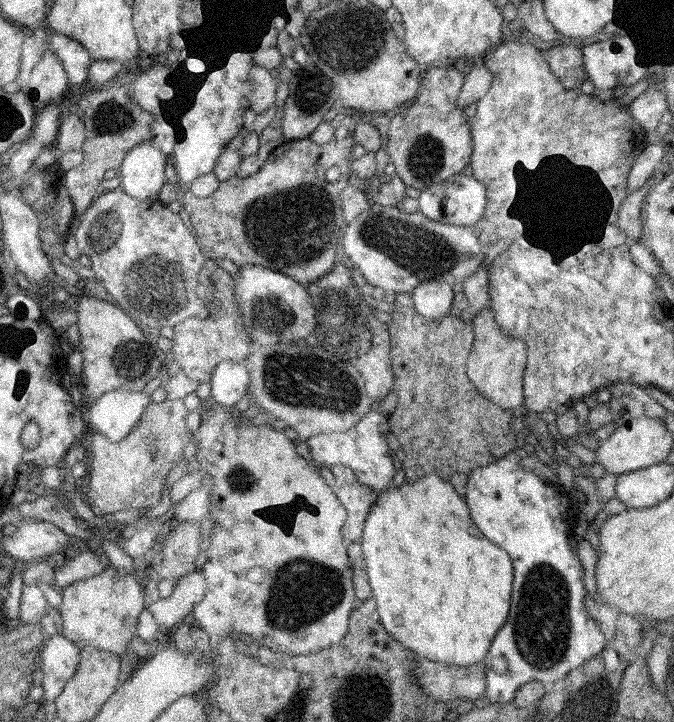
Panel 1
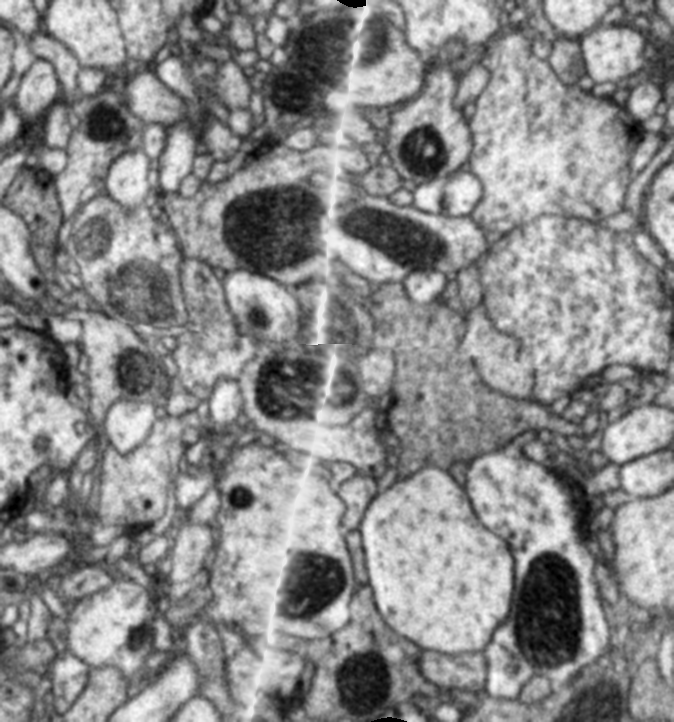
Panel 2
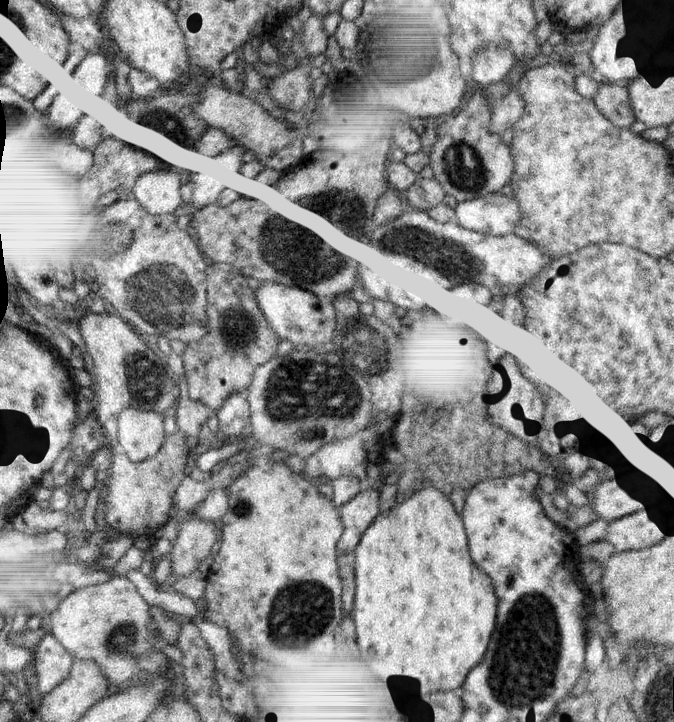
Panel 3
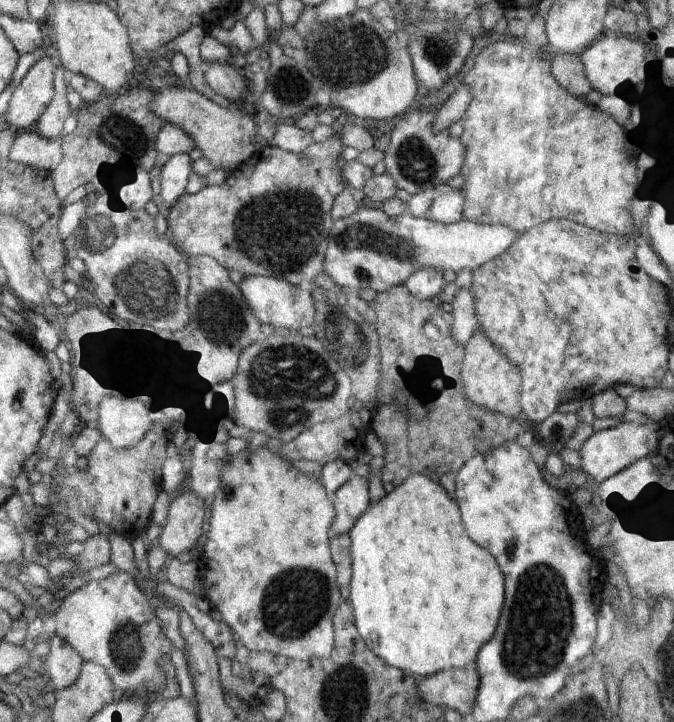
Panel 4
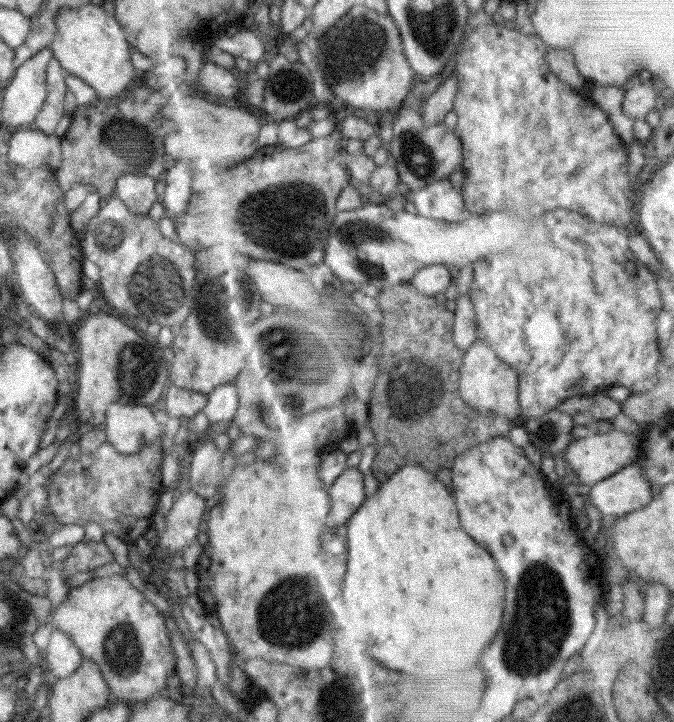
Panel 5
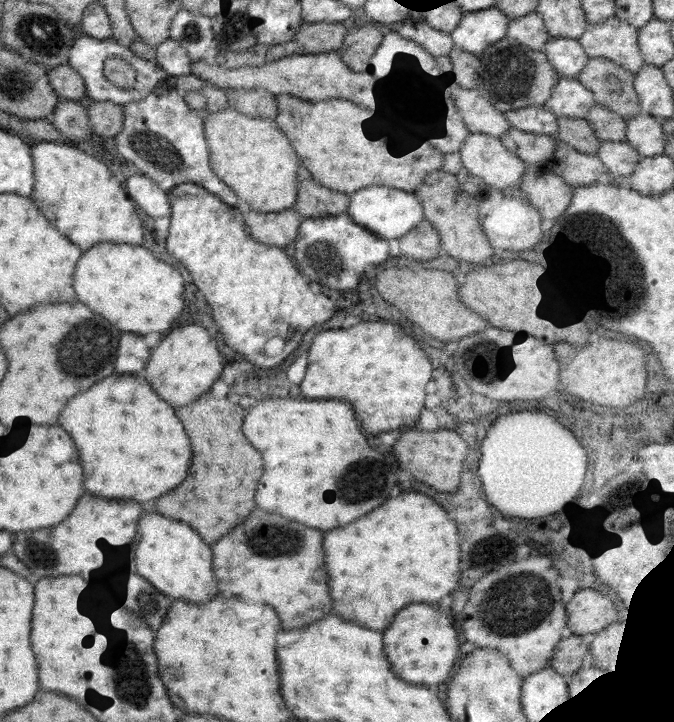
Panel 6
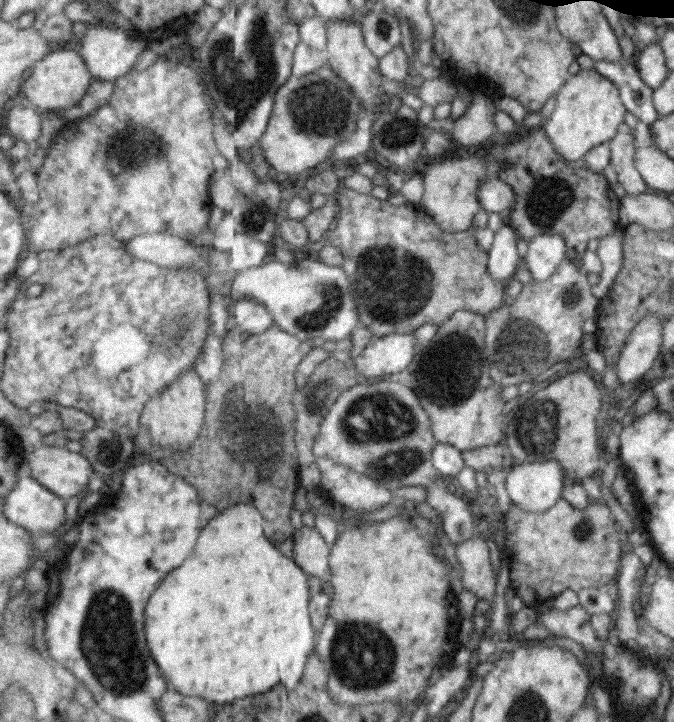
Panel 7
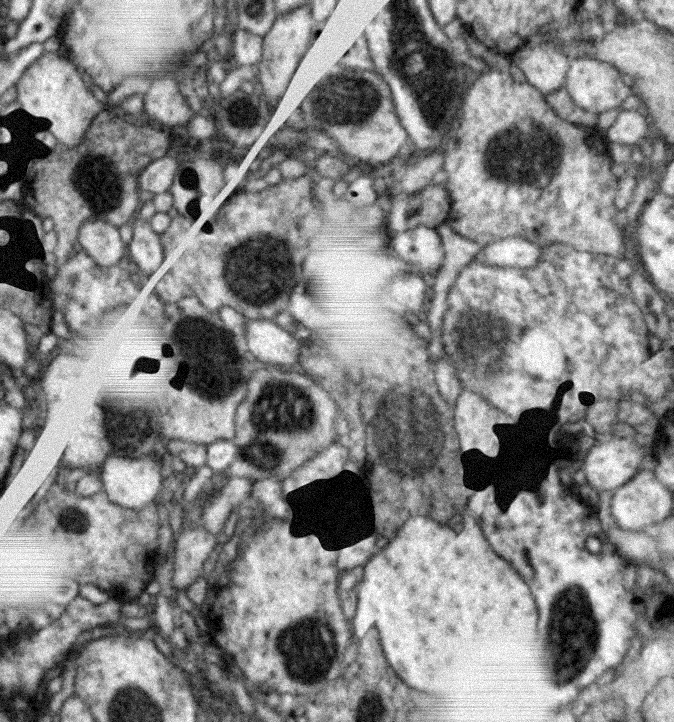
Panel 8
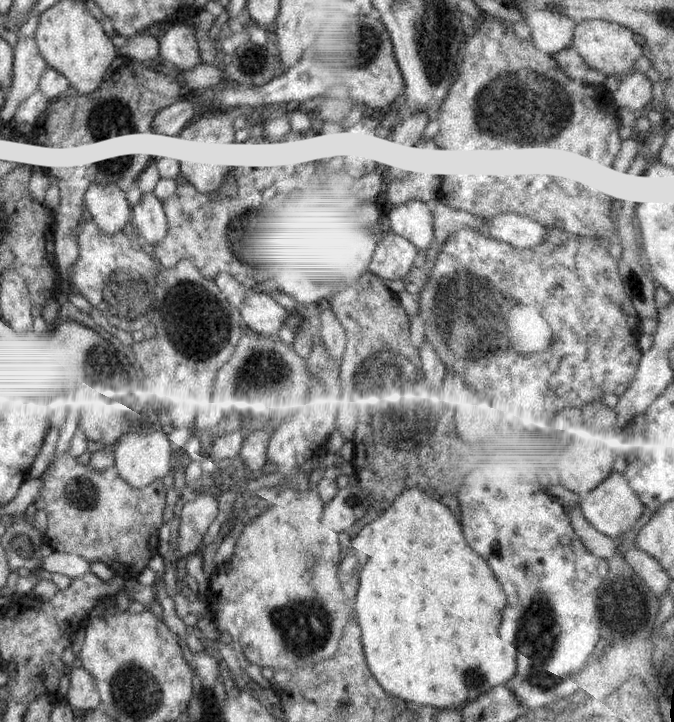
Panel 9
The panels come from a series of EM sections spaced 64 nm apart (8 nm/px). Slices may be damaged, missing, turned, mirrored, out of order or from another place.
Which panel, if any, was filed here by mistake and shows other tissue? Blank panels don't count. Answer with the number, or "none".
6

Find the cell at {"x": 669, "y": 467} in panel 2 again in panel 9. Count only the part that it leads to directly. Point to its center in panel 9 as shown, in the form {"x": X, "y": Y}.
{"x": 612, "y": 509}

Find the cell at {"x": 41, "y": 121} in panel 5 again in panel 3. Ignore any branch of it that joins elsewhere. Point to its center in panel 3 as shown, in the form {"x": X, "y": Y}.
{"x": 87, "y": 134}

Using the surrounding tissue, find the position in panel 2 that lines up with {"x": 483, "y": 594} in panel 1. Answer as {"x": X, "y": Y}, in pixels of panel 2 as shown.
{"x": 484, "y": 584}

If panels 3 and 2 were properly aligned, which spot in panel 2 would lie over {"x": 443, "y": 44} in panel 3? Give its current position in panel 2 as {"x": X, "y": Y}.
{"x": 397, "y": 35}

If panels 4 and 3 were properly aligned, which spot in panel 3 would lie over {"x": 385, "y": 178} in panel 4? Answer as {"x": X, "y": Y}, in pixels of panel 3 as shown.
{"x": 430, "y": 183}

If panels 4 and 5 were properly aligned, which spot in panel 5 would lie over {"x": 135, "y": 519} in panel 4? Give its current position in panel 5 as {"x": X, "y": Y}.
{"x": 136, "y": 520}

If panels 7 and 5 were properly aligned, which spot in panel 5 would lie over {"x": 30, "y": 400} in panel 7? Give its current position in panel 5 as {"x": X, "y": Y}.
{"x": 627, "y": 388}

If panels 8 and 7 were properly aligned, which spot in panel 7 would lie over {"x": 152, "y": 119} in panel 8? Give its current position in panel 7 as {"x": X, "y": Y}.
{"x": 493, "y": 138}

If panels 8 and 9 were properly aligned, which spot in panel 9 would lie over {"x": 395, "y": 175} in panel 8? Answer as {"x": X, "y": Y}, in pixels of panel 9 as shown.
{"x": 392, "y": 122}

